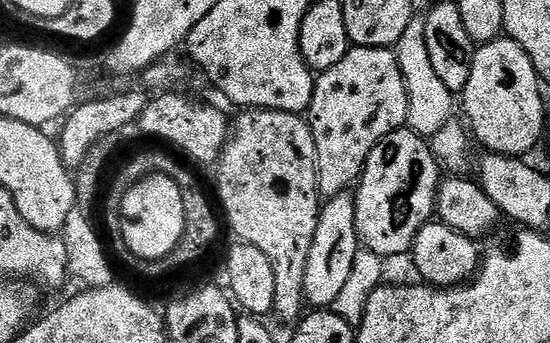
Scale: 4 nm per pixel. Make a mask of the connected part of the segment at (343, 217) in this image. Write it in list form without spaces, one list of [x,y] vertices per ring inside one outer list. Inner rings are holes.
[[[351,191],[341,196],[333,196],[321,207],[318,230],[314,234],[314,246],[310,250],[310,261],[307,263],[305,301],[315,309],[330,308],[341,293],[354,264],[357,252],[362,248],[360,235],[356,229],[356,202]]]

